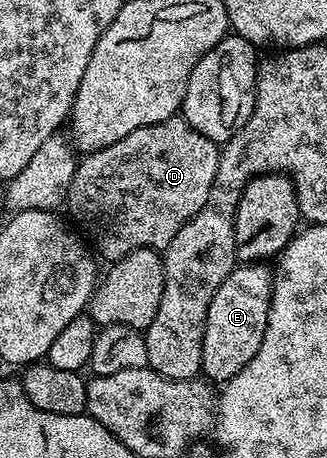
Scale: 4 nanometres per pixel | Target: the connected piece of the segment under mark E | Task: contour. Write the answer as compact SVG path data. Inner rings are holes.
M245 262L234 267L233 272L227 274L223 286L215 290L215 298L211 298L211 306L207 310L201 359L201 372L210 381L224 382L235 378L235 374L239 374L239 370L259 354L259 346L263 346L263 334L267 330L272 293L273 272L265 262Z

